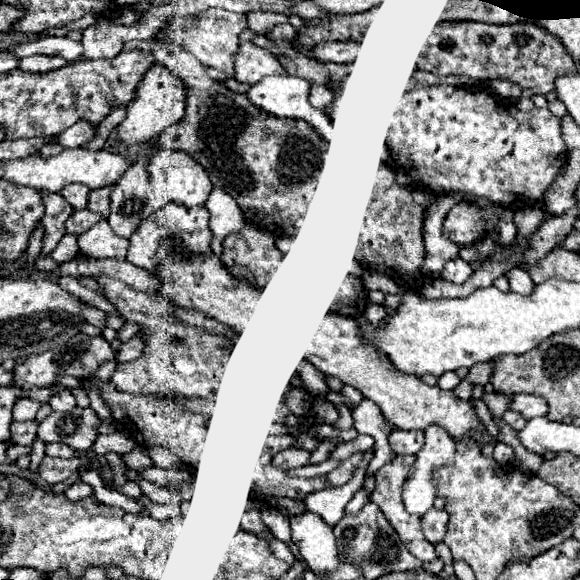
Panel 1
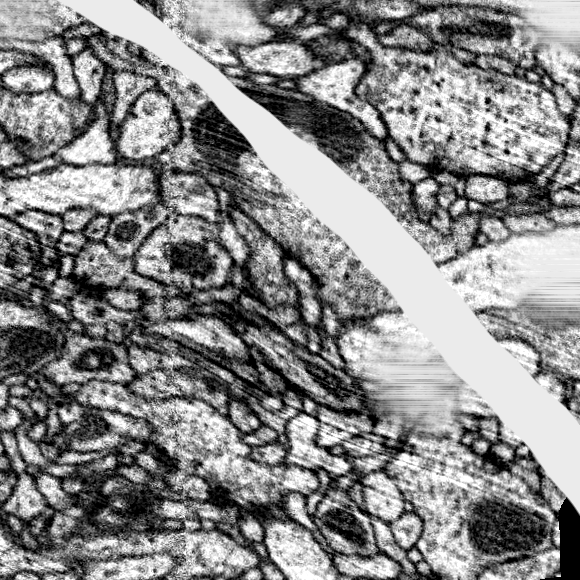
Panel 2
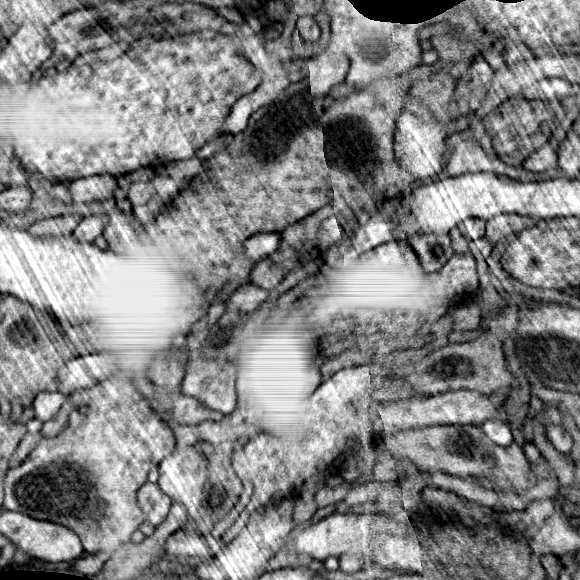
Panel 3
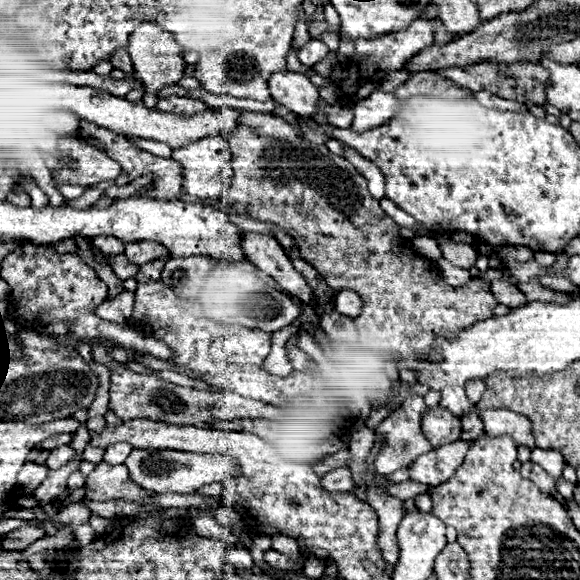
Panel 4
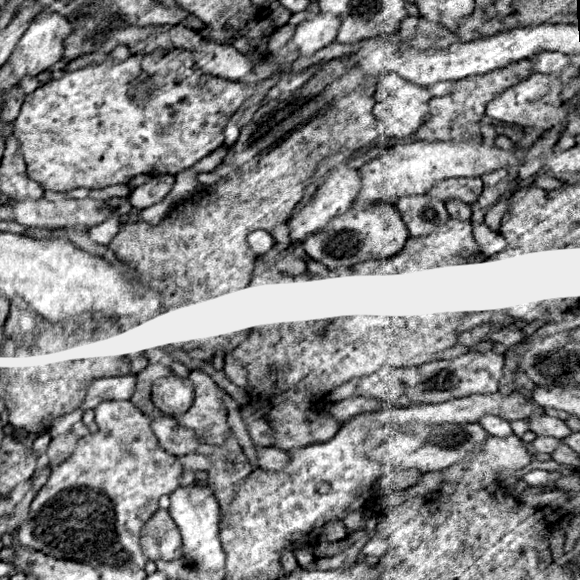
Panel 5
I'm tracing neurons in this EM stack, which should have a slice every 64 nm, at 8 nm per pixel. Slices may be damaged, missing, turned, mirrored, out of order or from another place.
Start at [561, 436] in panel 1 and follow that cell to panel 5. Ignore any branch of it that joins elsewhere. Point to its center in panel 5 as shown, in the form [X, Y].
[64, 423]

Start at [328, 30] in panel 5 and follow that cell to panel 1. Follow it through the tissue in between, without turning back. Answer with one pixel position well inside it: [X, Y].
[252, 64]

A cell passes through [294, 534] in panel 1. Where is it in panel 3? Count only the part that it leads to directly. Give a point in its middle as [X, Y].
[246, 558]

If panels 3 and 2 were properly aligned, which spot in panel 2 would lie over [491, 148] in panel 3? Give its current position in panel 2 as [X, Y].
[64, 141]

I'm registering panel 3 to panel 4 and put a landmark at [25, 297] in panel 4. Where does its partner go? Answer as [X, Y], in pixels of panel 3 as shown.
[579, 267]

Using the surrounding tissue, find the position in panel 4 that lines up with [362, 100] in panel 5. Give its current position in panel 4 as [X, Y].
[244, 160]

